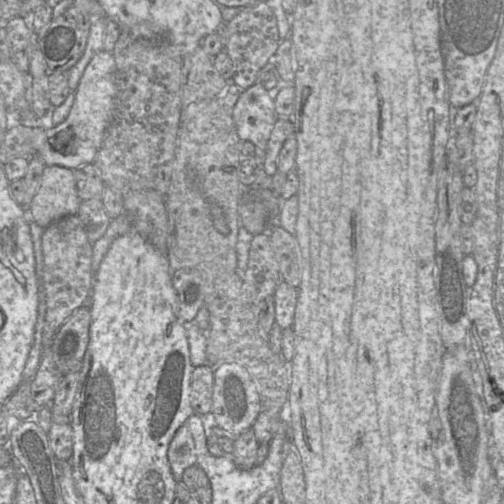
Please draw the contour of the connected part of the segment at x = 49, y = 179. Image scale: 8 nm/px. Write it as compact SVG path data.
M51 165L45 167L29 209L34 222L47 228L62 217L77 214L80 203L74 170Z

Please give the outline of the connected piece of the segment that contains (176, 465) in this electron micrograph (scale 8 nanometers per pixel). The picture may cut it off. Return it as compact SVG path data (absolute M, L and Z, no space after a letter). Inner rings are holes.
M186 423L176 431L169 444L167 457L176 483L182 483L184 471L196 464L195 444Z

